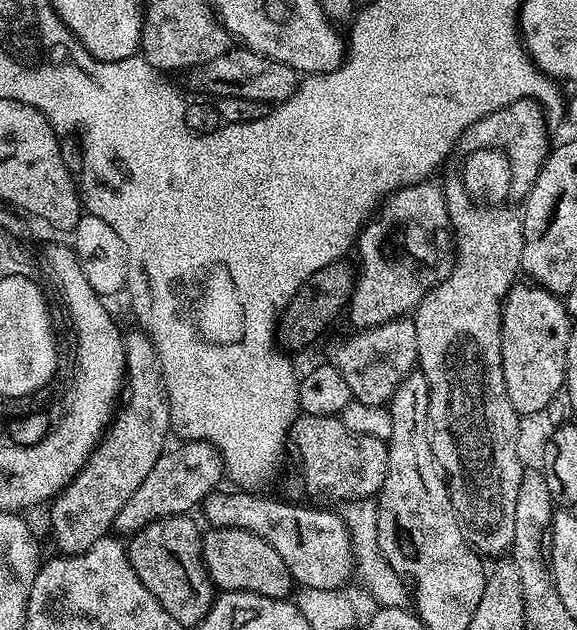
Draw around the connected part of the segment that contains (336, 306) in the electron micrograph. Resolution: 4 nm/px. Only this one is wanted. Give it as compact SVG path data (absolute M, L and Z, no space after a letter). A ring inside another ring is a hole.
M346 261L329 263L324 265L324 269L316 269L316 273L312 273L312 277L308 277L308 281L300 285L296 297L288 301L288 305L278 316L276 339L282 350L295 353L294 351L312 346L337 321L338 314L347 310L355 278L355 268L351 264L349 267Z

